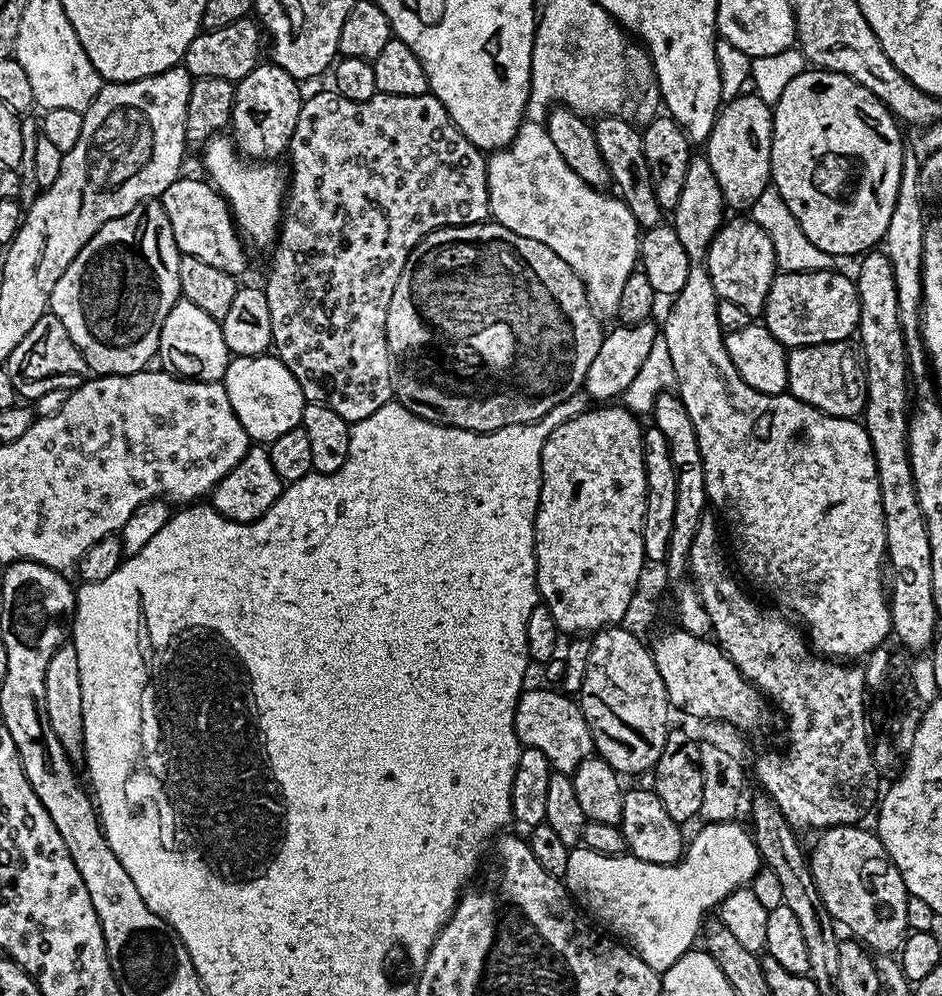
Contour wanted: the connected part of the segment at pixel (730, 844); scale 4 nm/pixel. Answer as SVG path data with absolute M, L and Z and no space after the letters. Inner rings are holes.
M705 823L702 827L704 829L693 840L691 837L687 841L684 857L677 864L666 866L642 862L631 854L622 856L594 854L594 850L577 846L570 851L570 862L566 862L566 874L562 878L564 885L568 887L568 892L577 905L601 929L607 930L615 939L631 948L637 956L641 956L646 966L662 974L667 968L674 966L678 958L682 958L690 951L695 945L692 944L695 940L697 943L705 919L711 913L708 911L711 908L713 911L731 892L751 885L757 872L762 868L760 852L752 840L751 831L738 823Z

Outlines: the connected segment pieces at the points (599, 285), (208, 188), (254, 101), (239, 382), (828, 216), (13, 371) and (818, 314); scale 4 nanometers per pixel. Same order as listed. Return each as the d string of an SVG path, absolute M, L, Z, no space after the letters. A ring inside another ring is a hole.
M525 122L521 124L518 134L504 148L499 148L496 152L491 153L487 157L488 162L488 210L491 219L495 223L506 226L506 230L514 230L514 234L518 234L522 238L534 238L534 242L542 242L546 246L550 246L550 250L554 250L554 254L558 254L558 258L562 258L562 262L566 262L566 266L570 266L574 270L574 274L578 274L578 278L584 283L584 289L588 291L588 302L593 309L601 317L615 317L618 310L618 301L622 299L622 286L626 283L626 278L630 278L630 274L637 271L638 257L640 255L640 237L642 229L636 225L634 214L630 214L630 210L624 204L624 201L615 195L607 196L607 191L592 188L582 178L578 178L578 174L574 174L574 170L570 170L570 166L566 166L566 158L562 158L562 154L558 154L558 146L554 146L554 142L550 142L550 134L544 124L534 124Z
M188 174L181 175L179 180L166 186L158 199L166 210L166 218L170 218L170 230L174 230L174 242L180 253L199 258L218 270L226 270L226 274L231 276L243 277L243 272L248 268L248 256L244 253L245 241L232 218L228 201L207 179L195 180Z
M271 62L256 65L246 78L235 81L236 97L230 125L230 139L241 157L252 162L272 162L285 155L298 122L302 103L301 85L282 66Z
M275 354L262 356L237 356L229 359L222 381L230 406L238 414L238 422L246 430L249 441L270 442L286 430L301 427L306 401L294 374Z
M813 67L811 70L798 74L798 78L794 78L794 82L789 82L786 90L782 90L782 98L778 98L778 102L772 108L772 174L770 180L778 190L778 194L782 194L782 202L790 206L790 214L798 218L798 226L802 226L802 234L806 234L806 238L810 238L810 242L814 242L818 250L830 254L833 258L856 255L859 257L875 249L883 241L886 230L890 226L890 218L894 215L894 206L898 202L898 190L902 182L906 145L904 145L903 138L900 137L899 127L901 128L901 125L893 116L892 111L874 93L866 90L866 86L854 82L846 74Z
M46 314L34 322L34 330L14 346L6 365L10 374L10 382L14 382L17 397L35 402L40 396L52 390L75 390L81 388L90 376L86 358L74 346L70 334L66 334L66 326L57 316Z
M837 270L823 272L780 272L772 280L766 298L762 323L768 332L785 349L791 350L802 346L829 344L839 340L847 341L848 335L855 333L860 327L860 303L855 279L851 275L843 276Z

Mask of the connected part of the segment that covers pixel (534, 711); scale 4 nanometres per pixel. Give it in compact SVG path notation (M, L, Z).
M532 688L520 693L520 701L514 714L514 730L521 745L542 750L550 762L553 772L573 773L576 767L593 755L590 726L582 714L579 703L563 691L552 688Z

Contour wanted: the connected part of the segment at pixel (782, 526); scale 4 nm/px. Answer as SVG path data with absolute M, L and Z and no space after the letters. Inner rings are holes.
M693 155L692 161L688 163L688 169L686 170L686 182L682 182L682 194L678 197L678 206L671 213L672 217L670 216L670 223L676 229L678 239L682 241L682 246L686 250L686 258L690 258L692 265L690 266L690 274L686 274L686 286L682 286L680 293L671 301L672 309L669 310L668 317L664 320L664 328L662 324L662 338L666 342L666 350L670 350L670 362L674 362L675 387L678 389L679 398L686 406L686 414L690 414L690 422L694 422L694 434L698 434L698 450L702 450L702 462L706 474L706 494L711 507L713 509L716 507L724 515L725 522L732 527L733 534L740 539L736 544L736 560L740 563L741 570L762 591L769 592L777 600L775 603L781 609L787 610L793 617L801 616L804 619L805 625L803 624L803 627L807 629L806 636L811 647L817 653L828 658L852 658L848 656L864 655L864 657L867 657L869 654L875 653L879 649L876 647L887 636L889 638L892 632L889 593L886 591L883 506L879 490L879 474L874 462L874 450L870 446L868 431L864 429L863 423L859 419L825 416L818 409L803 404L801 400L795 400L791 394L785 396L762 394L749 386L742 378L742 374L738 374L738 370L724 345L725 335L718 326L718 306L716 305L718 297L706 263L708 247L712 245L713 238L725 223L726 215L724 216L724 212L726 213L724 195L718 186L718 178L714 178L714 170L710 170L707 155Z

